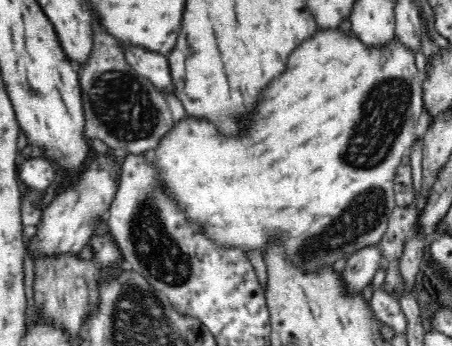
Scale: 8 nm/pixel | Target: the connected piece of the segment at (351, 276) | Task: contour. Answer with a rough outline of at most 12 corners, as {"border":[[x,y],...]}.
{"border":[[380,246],[347,258],[341,278],[358,296],[384,263]]}

